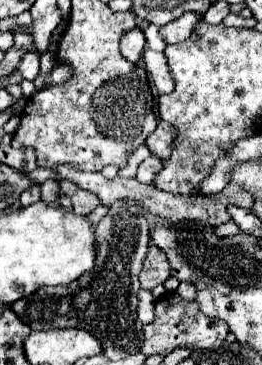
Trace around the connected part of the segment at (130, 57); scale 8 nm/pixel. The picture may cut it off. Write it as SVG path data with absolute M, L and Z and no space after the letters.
M141 29L127 31L121 39L121 53L127 61L137 65L141 59L141 53L143 53L143 45L145 45L145 37L143 37Z

